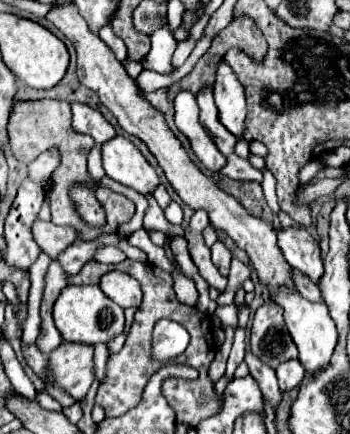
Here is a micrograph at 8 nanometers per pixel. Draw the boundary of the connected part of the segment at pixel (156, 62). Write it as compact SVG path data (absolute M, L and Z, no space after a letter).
M169 24L155 30L151 34L151 52L147 54L147 58L143 60L143 68L155 70L159 74L171 74L173 66L171 66L171 56L175 52L177 40L173 38Z

